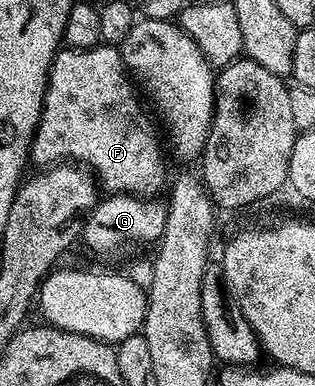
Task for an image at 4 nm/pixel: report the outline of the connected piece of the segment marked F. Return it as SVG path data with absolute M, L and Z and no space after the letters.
M101 45L99 47L91 47L90 49L74 49L65 46L57 51L52 68L48 74L48 88L46 89L46 97L42 105L42 117L38 121L38 129L32 138L32 149L30 159L33 164L37 163L37 168L44 169L49 165L59 164L61 161L75 161L77 164L83 165L87 170L91 171L93 176L98 180L101 188L105 187L108 193L123 193L126 195L138 195L141 197L156 197L165 190L166 179L164 183L164 155L160 152L160 143L162 147L162 139L152 132L152 123L144 116L144 111L140 108L141 96L136 96L137 88L134 86L133 80L130 78L130 72L124 66L124 58L120 56L120 48L116 45Z

